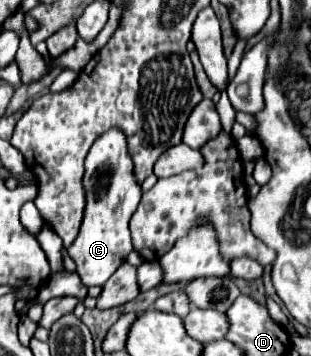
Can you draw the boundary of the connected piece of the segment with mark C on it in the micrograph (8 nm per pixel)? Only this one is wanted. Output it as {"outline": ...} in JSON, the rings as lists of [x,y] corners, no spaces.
{"outline":[[[109,128],[93,142],[85,158],[83,188],[83,222],[75,242],[71,248],[67,248],[67,252],[75,260],[77,274],[85,286],[103,286],[133,250],[129,236],[129,218],[141,200],[141,184],[135,180],[133,160],[127,152],[127,136],[123,136],[123,130]]]}

